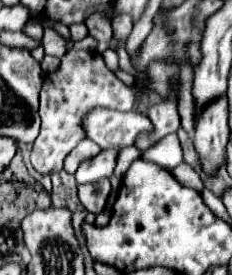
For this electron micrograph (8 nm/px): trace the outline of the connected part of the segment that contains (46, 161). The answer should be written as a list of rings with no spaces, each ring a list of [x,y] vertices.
[[[67,51],[59,69],[47,77],[47,85],[41,89],[41,131],[33,143],[31,165],[41,175],[53,175],[63,169],[65,157],[75,149],[79,141],[87,137],[83,129],[85,115],[95,107],[109,107],[115,111],[131,111],[135,101],[133,87],[127,87],[115,73],[105,67],[99,53],[91,51]]]

